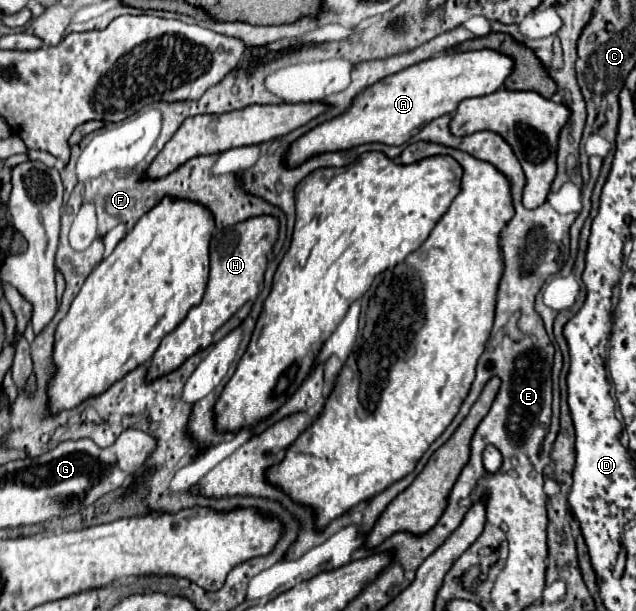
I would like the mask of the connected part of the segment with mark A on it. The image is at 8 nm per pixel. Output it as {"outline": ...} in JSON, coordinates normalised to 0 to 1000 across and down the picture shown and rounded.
{"outline":[[[737,82],[719,88],[690,88],[684,95],[649,105],[624,121],[615,121],[583,144],[571,147],[552,170],[552,177],[467,226],[451,249],[451,268],[470,272],[476,262],[524,245],[546,245],[564,236],[602,232],[612,239],[637,236],[653,216],[659,216],[678,196],[709,187],[725,164],[744,157],[763,157],[785,147],[794,128],[803,121],[803,95],[791,85]]]}

